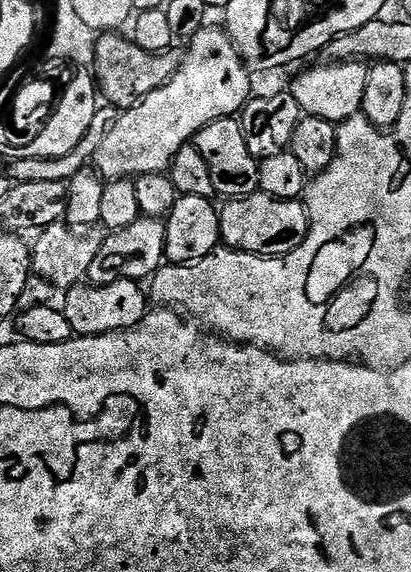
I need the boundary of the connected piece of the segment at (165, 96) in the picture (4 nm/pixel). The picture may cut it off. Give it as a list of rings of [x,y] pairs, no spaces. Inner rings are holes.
[[[204,27],[196,37],[190,38],[188,45],[191,46],[185,49],[183,63],[169,83],[145,95],[145,99],[138,101],[132,109],[120,112],[109,135],[105,135],[101,147],[95,153],[93,165],[104,182],[134,179],[150,173],[167,173],[183,145],[194,142],[195,136],[205,126],[214,121],[220,121],[222,117],[235,117],[247,104],[253,93],[252,74],[243,64],[243,57],[232,43],[230,35],[222,28],[211,28]]]

